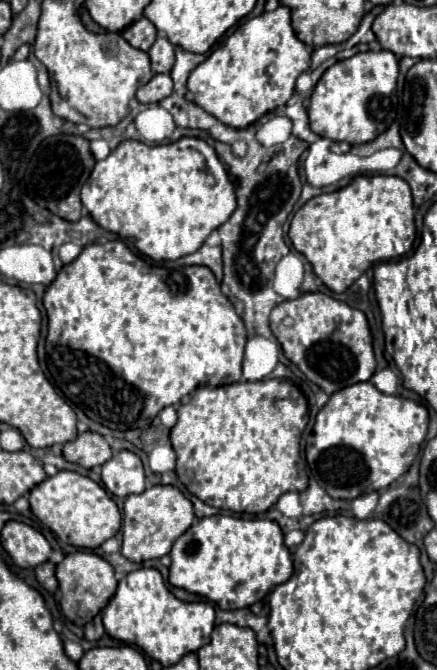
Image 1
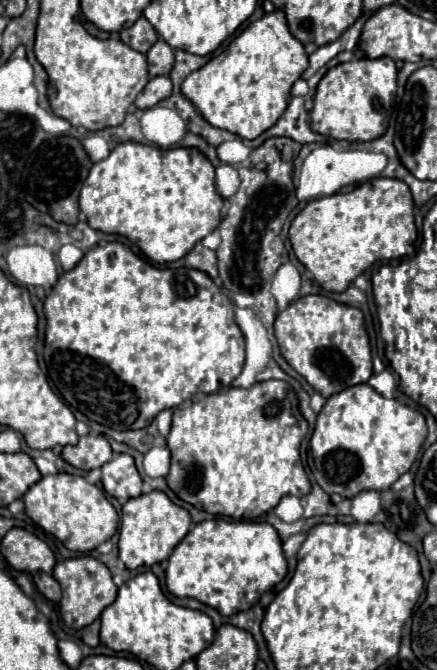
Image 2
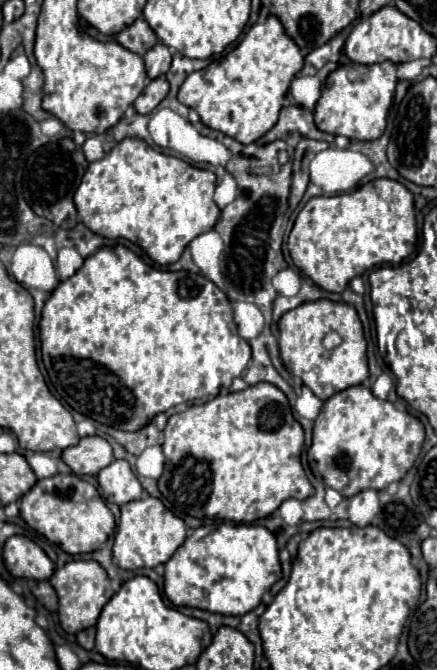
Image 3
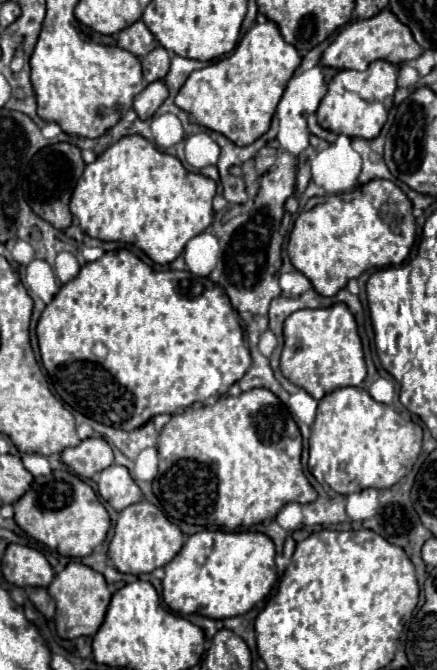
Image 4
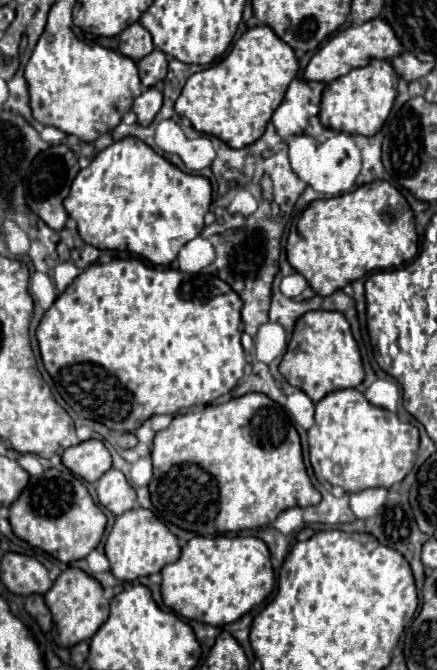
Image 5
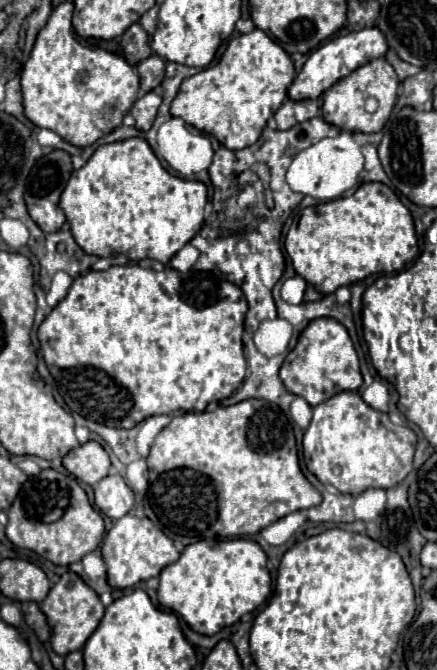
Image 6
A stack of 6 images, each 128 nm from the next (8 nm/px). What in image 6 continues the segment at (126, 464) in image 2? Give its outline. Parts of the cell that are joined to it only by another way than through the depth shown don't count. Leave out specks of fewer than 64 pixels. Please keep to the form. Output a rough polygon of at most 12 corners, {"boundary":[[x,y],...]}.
{"boundary":[[120,474],[94,486],[94,504],[118,520],[134,508],[134,492]]}

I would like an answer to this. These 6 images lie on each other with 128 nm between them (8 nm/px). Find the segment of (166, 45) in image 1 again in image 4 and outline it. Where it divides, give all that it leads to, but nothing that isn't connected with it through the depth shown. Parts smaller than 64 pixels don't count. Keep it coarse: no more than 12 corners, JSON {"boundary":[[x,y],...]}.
{"boundary":[[156,46],[140,58],[148,84],[162,80],[170,70],[166,48]]}

